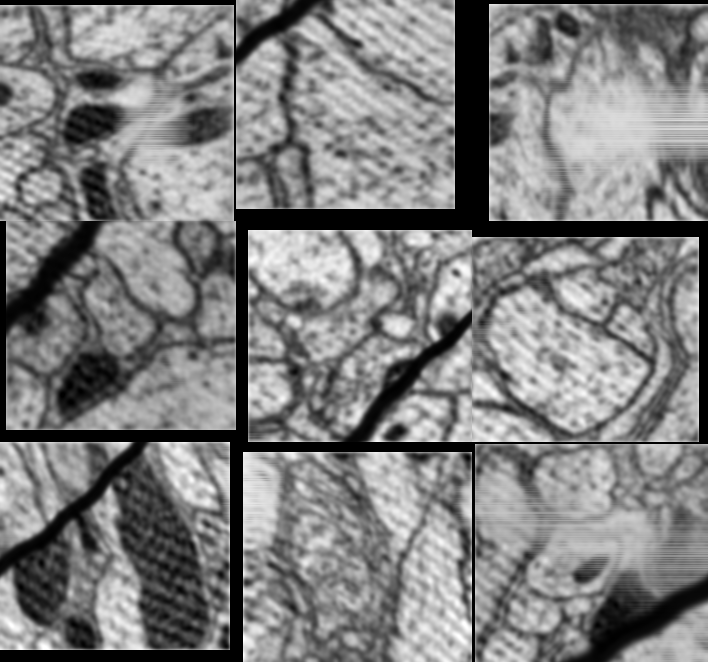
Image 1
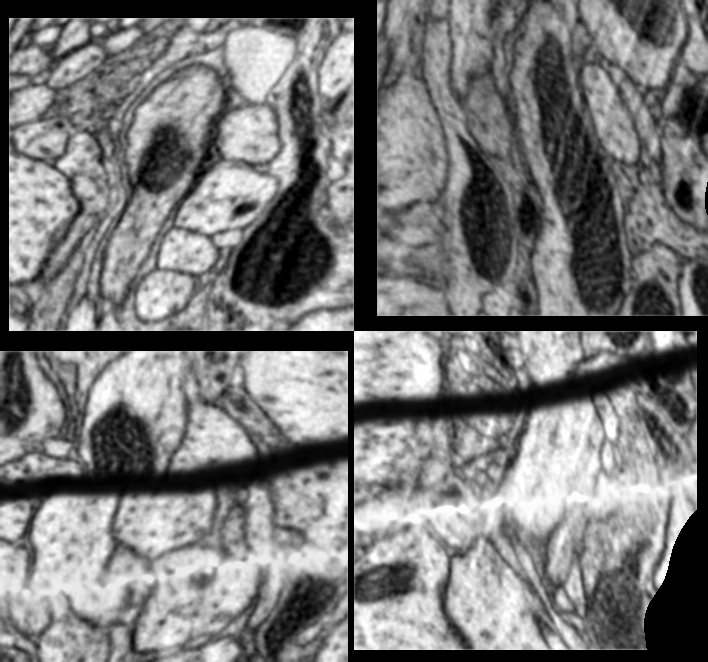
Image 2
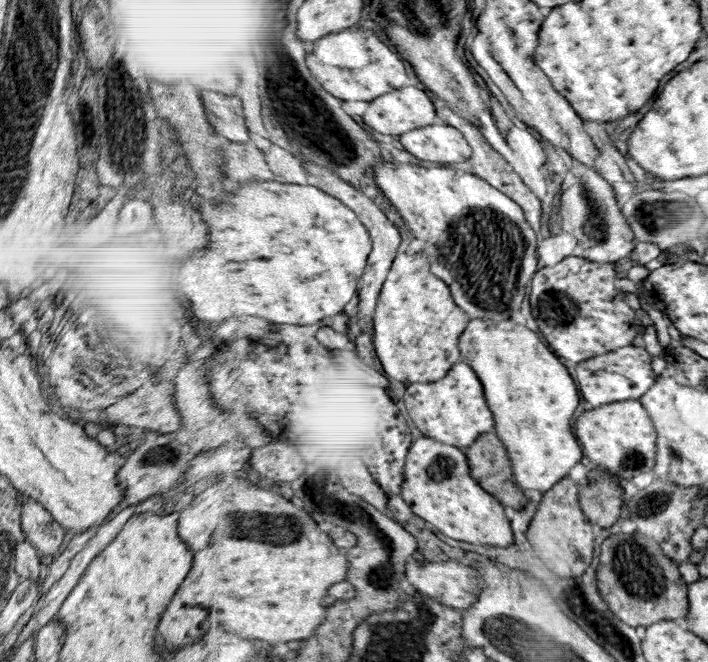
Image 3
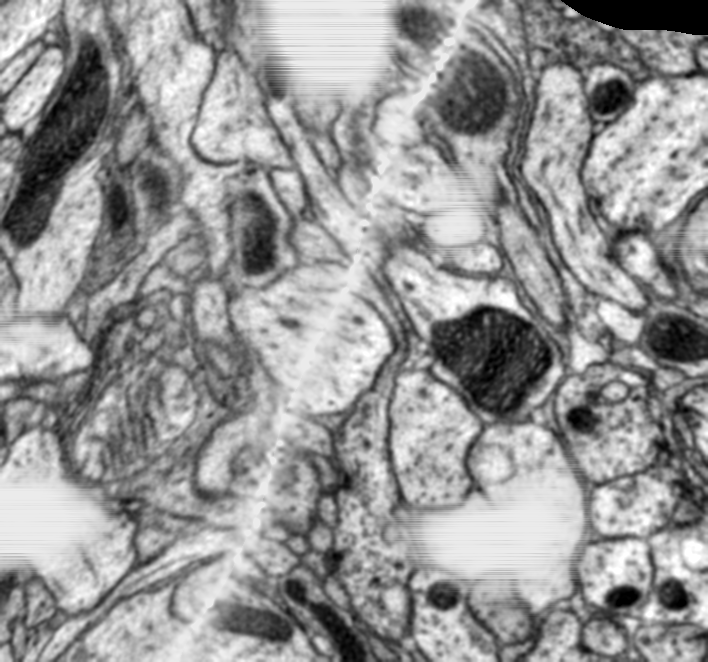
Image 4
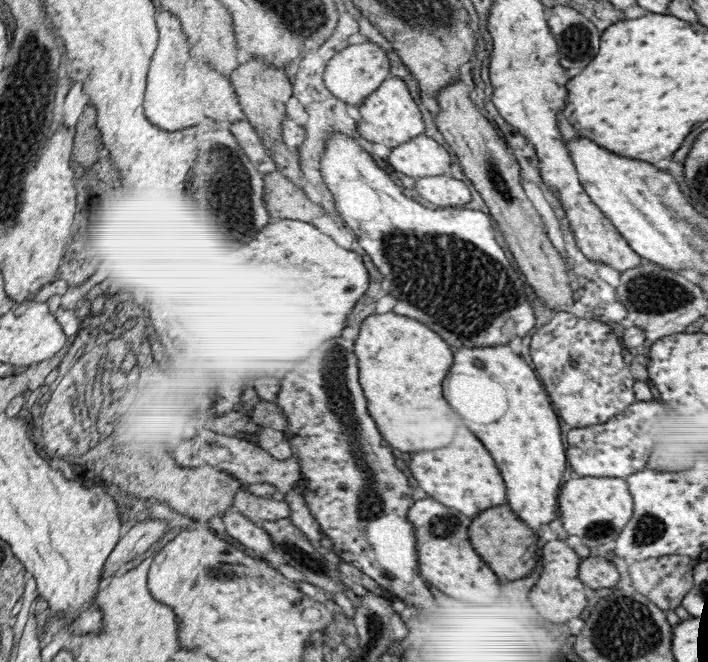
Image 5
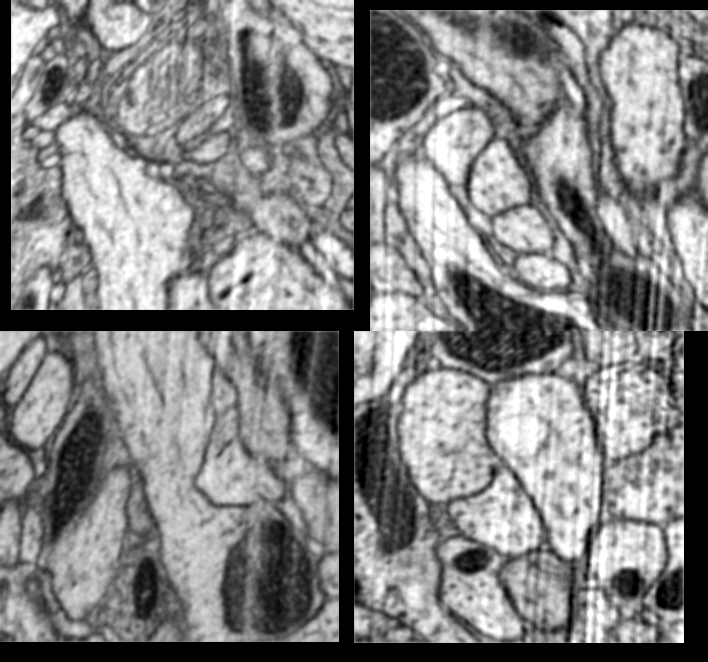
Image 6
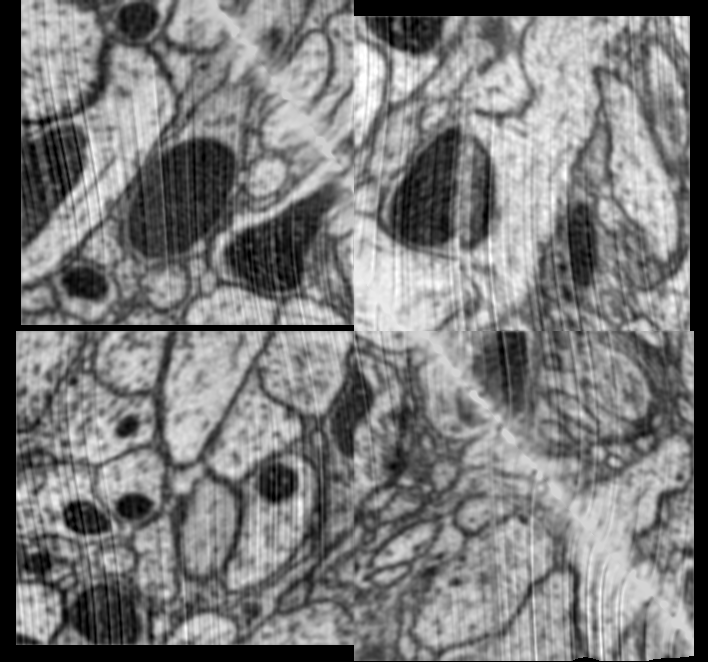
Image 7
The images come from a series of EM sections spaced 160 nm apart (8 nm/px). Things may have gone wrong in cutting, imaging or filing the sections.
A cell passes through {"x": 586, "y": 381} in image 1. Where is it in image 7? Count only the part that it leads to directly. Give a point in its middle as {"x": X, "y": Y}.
{"x": 29, "y": 58}

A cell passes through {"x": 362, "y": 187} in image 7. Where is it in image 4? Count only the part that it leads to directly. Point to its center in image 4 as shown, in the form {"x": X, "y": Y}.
{"x": 312, "y": 240}

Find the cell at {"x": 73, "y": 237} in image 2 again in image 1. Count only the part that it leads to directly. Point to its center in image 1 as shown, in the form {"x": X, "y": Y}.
{"x": 627, "y": 325}

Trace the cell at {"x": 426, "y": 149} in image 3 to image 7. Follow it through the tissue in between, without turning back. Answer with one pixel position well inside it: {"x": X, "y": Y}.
{"x": 264, "y": 177}

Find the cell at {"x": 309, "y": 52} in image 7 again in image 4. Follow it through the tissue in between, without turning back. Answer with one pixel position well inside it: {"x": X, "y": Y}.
{"x": 421, "y": 182}

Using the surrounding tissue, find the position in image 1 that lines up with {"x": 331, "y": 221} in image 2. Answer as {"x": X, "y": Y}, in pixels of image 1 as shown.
{"x": 663, "y": 578}

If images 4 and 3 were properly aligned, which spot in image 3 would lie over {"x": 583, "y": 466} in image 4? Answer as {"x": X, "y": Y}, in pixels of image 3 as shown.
{"x": 563, "y": 344}

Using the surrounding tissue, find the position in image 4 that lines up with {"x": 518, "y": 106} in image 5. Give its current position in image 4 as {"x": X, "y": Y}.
{"x": 549, "y": 165}

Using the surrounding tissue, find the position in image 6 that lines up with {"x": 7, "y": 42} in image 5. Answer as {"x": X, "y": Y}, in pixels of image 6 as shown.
{"x": 75, "y": 384}

